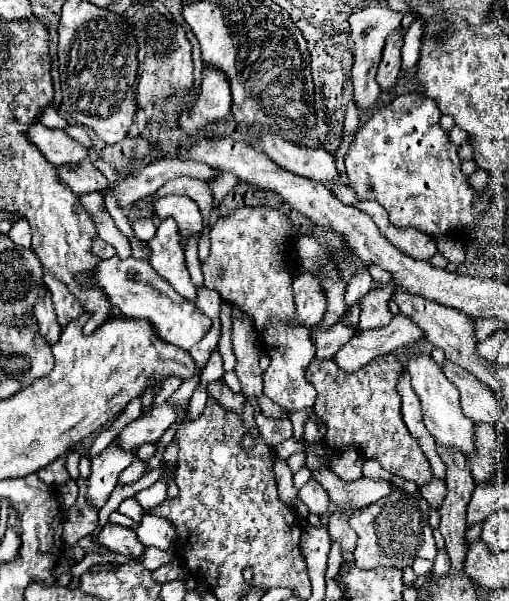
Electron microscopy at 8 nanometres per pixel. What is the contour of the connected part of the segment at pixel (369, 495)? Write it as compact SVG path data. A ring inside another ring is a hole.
M327 465L311 471L313 479L317 483L321 483L327 493L329 499L339 507L339 505L349 505L349 507L365 507L381 497L387 497L391 493L399 493L401 489L395 487L391 481L373 481L367 477L361 477L357 481L343 481L339 479Z

